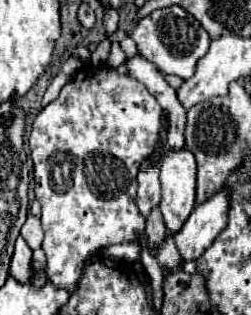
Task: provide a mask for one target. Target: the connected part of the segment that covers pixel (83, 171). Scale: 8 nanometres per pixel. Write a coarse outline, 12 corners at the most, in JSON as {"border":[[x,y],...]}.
{"border":[[82,68],[30,132],[48,278],[72,292],[92,252],[150,246],[136,174],[162,108]]}

